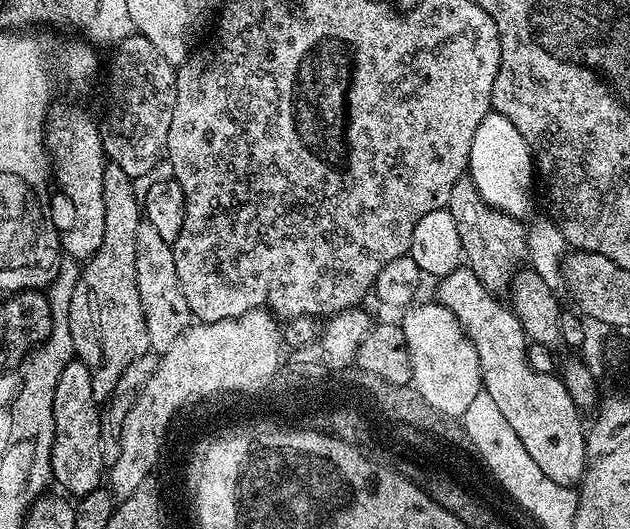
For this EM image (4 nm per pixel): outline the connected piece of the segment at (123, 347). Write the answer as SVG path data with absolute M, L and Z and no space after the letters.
M112 162L106 163L105 173L103 174L103 242L96 254L91 259L84 261L83 267L80 269L77 277L75 294L71 294L69 333L73 339L73 350L76 359L84 362L91 370L91 390L98 402L107 401L111 393L115 390L115 386L118 385L119 376L123 374L123 370L127 370L127 366L131 366L131 362L135 362L135 358L139 358L145 352L150 351L149 339L147 338L147 322L143 314L143 302L139 298L139 282L135 282L135 230L139 230L139 226L141 225L143 208L139 203L139 192L133 189L133 184L135 184L134 177L123 174L123 170L119 170L117 164Z

